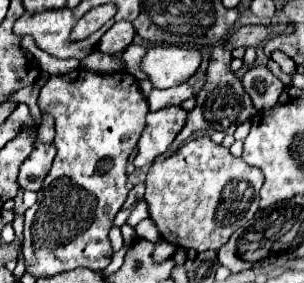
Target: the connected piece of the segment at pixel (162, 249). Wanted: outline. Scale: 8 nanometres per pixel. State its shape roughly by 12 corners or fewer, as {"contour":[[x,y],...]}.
{"contour":[[160,240],[154,248],[154,258],[162,262],[176,252],[176,246]]}

